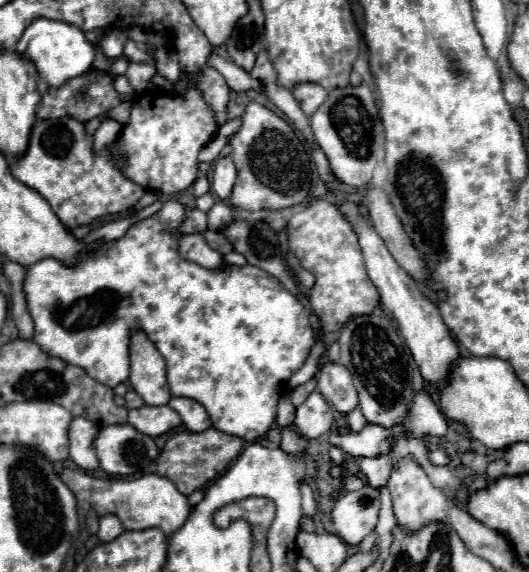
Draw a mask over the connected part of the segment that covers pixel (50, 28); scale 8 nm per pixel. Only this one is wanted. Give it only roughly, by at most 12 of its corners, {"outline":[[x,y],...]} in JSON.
{"outline":[[38,18],[16,46],[48,86],[88,72],[80,28]]}

